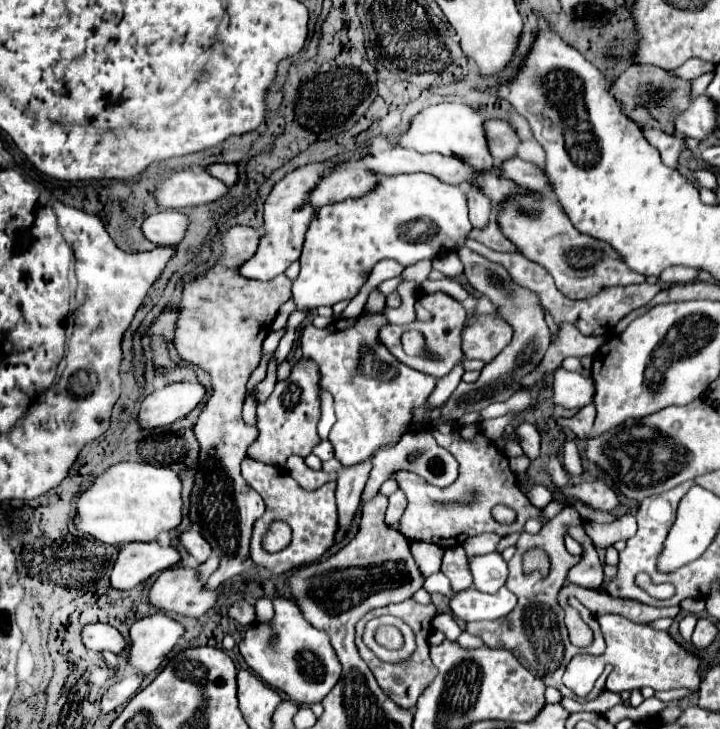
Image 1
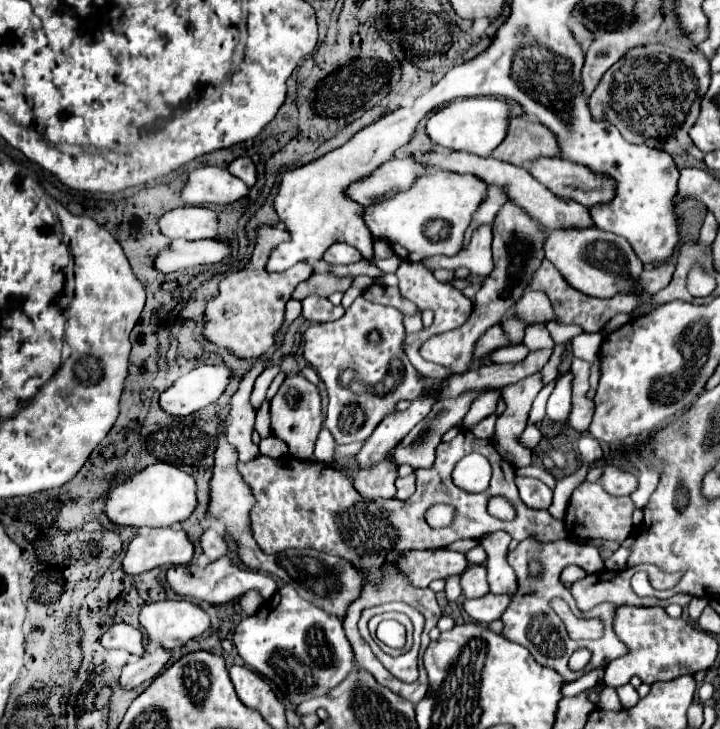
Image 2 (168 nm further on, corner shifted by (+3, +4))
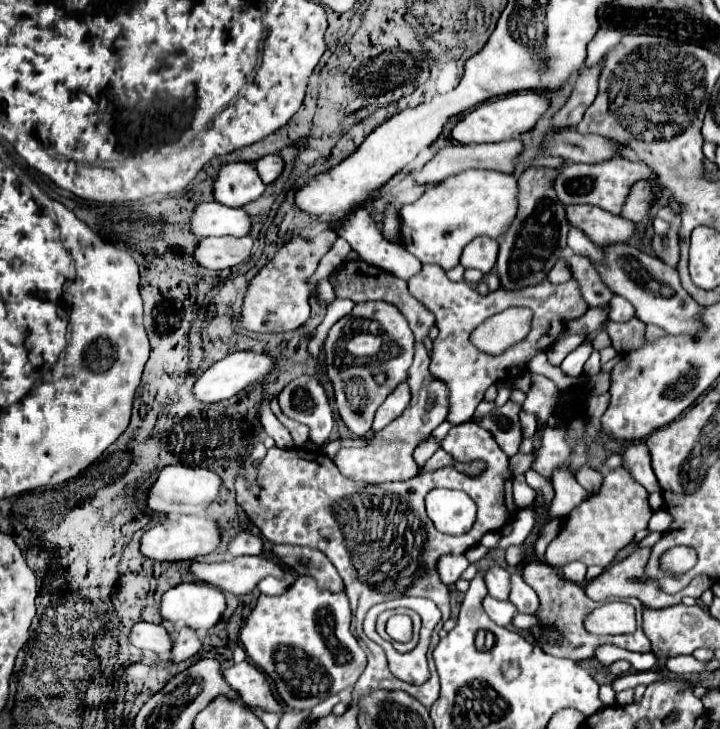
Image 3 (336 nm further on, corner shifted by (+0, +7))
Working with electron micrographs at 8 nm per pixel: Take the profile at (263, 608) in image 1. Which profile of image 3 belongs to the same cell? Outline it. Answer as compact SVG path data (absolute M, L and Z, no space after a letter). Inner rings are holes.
M251 555L251 557L237 557L231 561L221 563L205 563L205 561L193 561L189 565L189 573L211 587L229 591L233 595L247 595L255 589L255 585L273 575L281 577L283 567L267 557Z

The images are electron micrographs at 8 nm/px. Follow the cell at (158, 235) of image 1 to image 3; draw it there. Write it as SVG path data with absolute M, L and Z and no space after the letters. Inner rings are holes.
M217 201L199 203L189 219L189 231L197 237L243 237L249 233L249 217L243 209L225 207Z

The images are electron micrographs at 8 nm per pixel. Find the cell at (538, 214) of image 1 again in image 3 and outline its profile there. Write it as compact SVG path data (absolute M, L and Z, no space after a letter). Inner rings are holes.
M613 243L613 245L603 247L603 251L605 251L605 261L601 261L601 263L591 261L591 265L597 269L601 281L613 293L625 297L635 307L637 319L641 319L647 325L649 323L657 325L671 335L697 331L699 325L697 325L695 317L703 307L697 305L689 297L689 293L685 293L685 289L679 283L679 275L673 267L667 267L657 257L651 257L649 253L641 251L639 247L635 247L631 243Z

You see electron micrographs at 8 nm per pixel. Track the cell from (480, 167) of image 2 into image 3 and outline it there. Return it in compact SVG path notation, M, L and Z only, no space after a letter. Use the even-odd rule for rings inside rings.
M569 205L565 211L569 225L581 229L597 245L627 241L635 233L635 225L631 221L613 213L605 213L593 205Z

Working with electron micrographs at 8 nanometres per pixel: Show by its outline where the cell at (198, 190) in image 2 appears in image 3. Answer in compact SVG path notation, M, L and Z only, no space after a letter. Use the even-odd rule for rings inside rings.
M227 163L213 181L215 201L227 207L243 207L255 201L263 191L265 185L251 163Z

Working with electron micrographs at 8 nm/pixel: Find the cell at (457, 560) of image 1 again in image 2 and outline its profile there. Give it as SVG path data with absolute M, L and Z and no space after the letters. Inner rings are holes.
M470 566L460 576L460 586L464 590L466 598L482 598L490 592L488 580L486 580L486 566Z

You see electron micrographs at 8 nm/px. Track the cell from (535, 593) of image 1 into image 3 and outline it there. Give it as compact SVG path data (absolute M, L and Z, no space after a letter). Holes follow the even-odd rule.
M537 559L525 561L525 565L521 565L521 573L523 573L525 583L529 587L533 587L533 591L539 597L539 609L535 613L539 623L535 627L531 627L529 633L537 641L537 645L541 645L541 649L545 649L545 653L549 653L553 657L565 657L565 659L571 659L571 661L579 663L579 661L591 659L595 655L597 647L601 647L601 645L615 645L615 647L621 647L621 649L627 649L627 651L637 651L637 653L651 651L651 643L641 631L641 603L637 599L625 599L625 603L629 603L637 609L639 631L635 631L631 635L597 635L595 637L595 635L589 635L583 629L583 617L589 611L593 611L595 607L599 607L601 603L591 601L585 595L583 587L579 587L573 581L563 579L563 575L557 567L545 563L545 561L537 561Z

